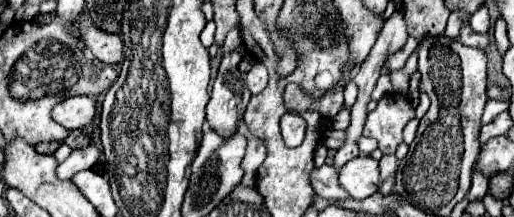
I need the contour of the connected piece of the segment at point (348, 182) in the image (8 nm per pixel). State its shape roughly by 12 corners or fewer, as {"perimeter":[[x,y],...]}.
{"perimeter":[[356,157],[342,167],[340,187],[354,199],[376,193],[378,161]]}

